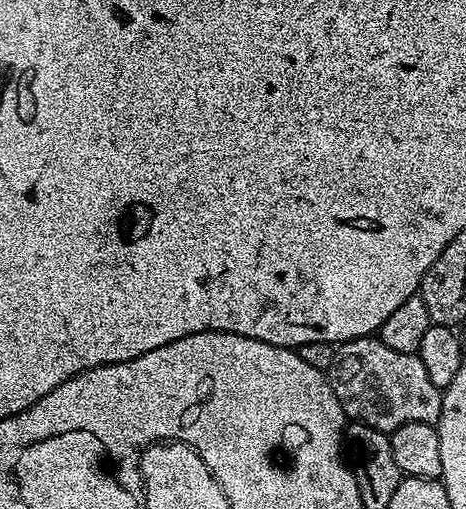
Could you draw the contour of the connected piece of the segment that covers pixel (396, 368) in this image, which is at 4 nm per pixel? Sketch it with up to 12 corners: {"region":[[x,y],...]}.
{"region":[[377,337],[335,350],[346,420],[436,424],[442,388]]}

